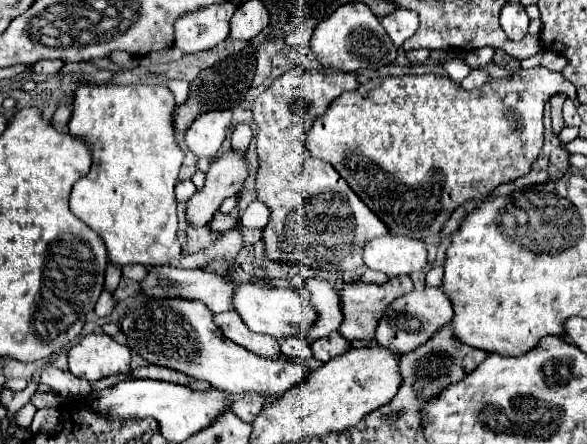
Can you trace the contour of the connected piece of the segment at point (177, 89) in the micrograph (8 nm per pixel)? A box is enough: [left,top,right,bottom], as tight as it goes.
[168,80,190,104]

